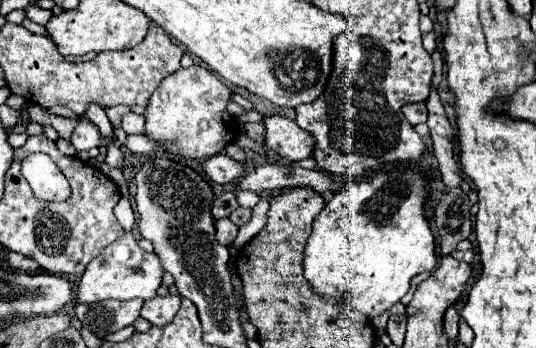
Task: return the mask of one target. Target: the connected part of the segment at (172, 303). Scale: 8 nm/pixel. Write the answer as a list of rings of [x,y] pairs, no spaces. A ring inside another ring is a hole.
[[[156,296],[152,300],[146,300],[142,306],[142,318],[148,320],[152,326],[166,326],[172,322],[180,308],[180,296]]]

